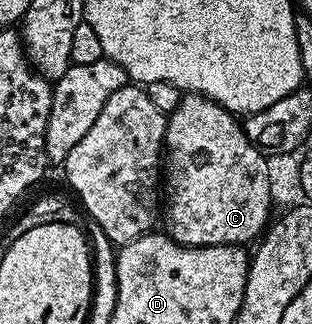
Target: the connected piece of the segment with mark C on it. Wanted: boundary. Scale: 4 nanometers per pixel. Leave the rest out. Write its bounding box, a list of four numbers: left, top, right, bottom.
[164,94,272,248]

